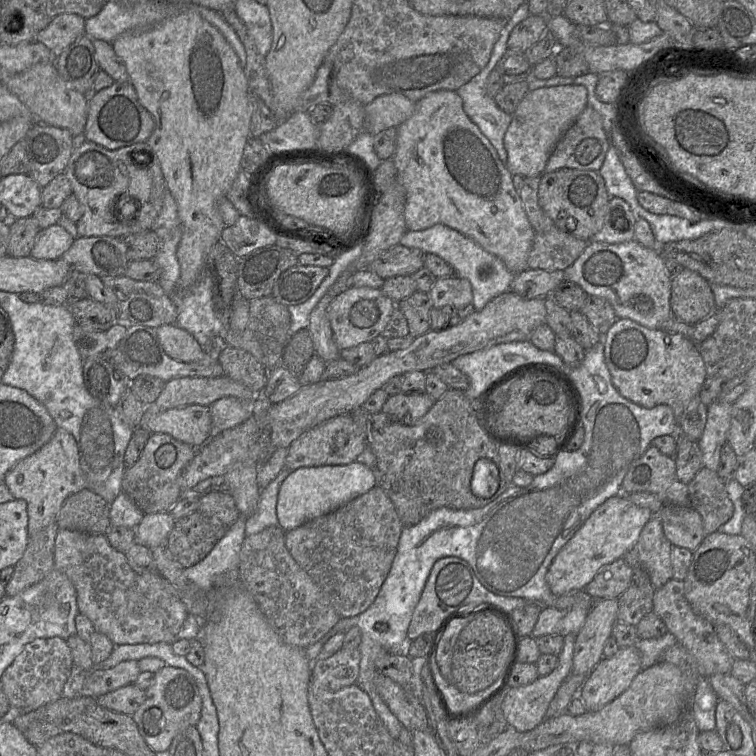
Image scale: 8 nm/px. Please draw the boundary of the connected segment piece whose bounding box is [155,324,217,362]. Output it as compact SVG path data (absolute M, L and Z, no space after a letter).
M175 324L159 326L156 329L162 348L168 356L181 362L201 362L214 359L216 352L205 350L186 330Z

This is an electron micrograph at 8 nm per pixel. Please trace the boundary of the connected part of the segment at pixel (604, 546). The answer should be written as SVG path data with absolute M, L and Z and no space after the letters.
M623 493L607 499L593 511L552 561L545 577L551 592L558 597L583 590L601 567L635 547L644 526L653 516L649 509L635 505Z

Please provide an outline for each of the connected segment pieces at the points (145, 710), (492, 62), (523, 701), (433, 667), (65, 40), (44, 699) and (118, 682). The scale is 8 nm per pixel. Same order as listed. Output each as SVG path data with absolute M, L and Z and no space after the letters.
M165 666L155 673L144 702L132 718L147 745L157 753L168 751L177 734L190 726L197 726L201 709L202 698L194 677L186 670Z
M525 2L518 7L518 9L509 18L507 24L500 32L499 38L493 47L491 57L487 65L480 71L480 73L474 76L469 82L462 85L458 90L456 90L456 92L463 101L464 112L478 126L482 134L484 134L488 138L490 143L496 149L501 162L505 166L507 165L508 157L507 157L507 151L504 147L504 135L509 127L509 124L511 123L512 116L504 112L497 106L494 98L490 97L487 94L486 85L487 85L488 76L490 75L491 71L494 69L498 61L501 59L501 57L508 49L507 41L511 31L518 23L526 19L529 15L530 13L528 10L528 4L527 2Z
M565 635L563 648L558 655L558 665L550 674L539 676L530 684L508 688L502 701L502 710L510 727L518 732L527 732L533 730L544 721L551 701L556 695L560 685L571 673L574 644L575 635Z
M434 640L433 646L428 658L429 672L432 680L438 690L441 693L450 712L460 717L460 712L466 712L470 708L481 705L487 698L493 693L497 685L492 685L489 688L480 691L476 694L467 694L458 690L453 684L450 684L441 674L438 667L435 650L439 640Z
M60 14L36 35L35 41L58 54L84 34L85 18L77 14Z
M37 638L31 641L1 677L10 705L23 711L31 711L58 700L62 697L73 665L71 649L63 638Z
M137 660L123 661L103 670L92 670L85 681L85 694L97 699L123 686L133 684L140 674Z

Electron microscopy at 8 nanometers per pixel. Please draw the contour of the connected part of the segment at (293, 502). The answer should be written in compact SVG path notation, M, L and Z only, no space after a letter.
M361 461L347 465L301 467L291 471L279 488L276 513L278 526L292 530L308 520L330 513L377 485L376 473Z

